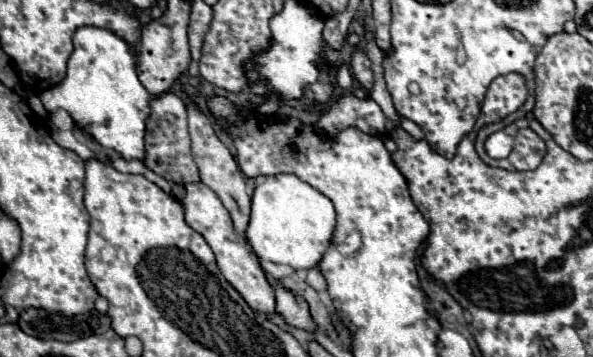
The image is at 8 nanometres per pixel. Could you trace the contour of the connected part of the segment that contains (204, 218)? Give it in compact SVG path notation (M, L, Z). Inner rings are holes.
M202 182L188 184L182 206L184 206L186 224L204 236L204 240L208 242L208 246L212 248L212 252L216 256L216 264L218 264L218 270L222 272L222 276L234 286L236 292L240 292L240 296L248 302L248 306L254 312L274 314L274 290L270 290L270 284L266 282L266 276L258 264L258 258L244 246L244 242L234 232L230 214L222 206L220 198Z

